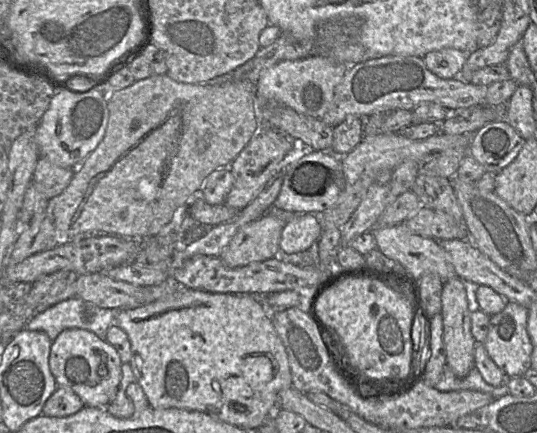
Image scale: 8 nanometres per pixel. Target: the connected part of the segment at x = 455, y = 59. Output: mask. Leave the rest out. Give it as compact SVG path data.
M444 48L427 53L423 60L434 75L442 79L454 79L463 68L467 54L454 48Z

